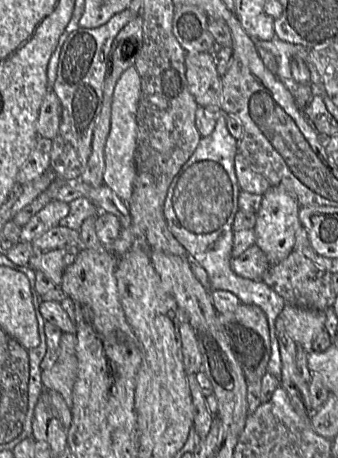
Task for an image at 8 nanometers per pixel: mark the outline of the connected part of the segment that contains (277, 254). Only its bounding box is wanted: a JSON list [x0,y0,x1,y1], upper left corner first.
[254,186,302,265]

